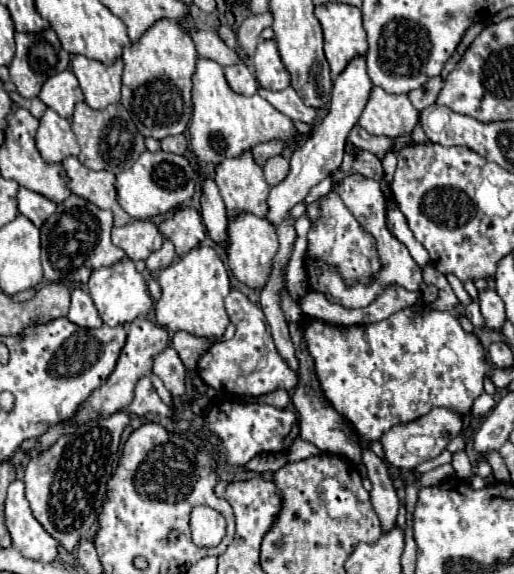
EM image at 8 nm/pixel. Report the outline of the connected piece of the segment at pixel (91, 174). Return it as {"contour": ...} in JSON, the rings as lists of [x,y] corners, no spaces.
{"contour":[[[73,156],[63,162],[63,168],[65,168],[67,176],[71,178],[69,188],[73,194],[87,198],[87,202],[91,202],[103,210],[109,208],[113,212],[115,226],[125,226],[131,222],[131,216],[117,202],[115,176],[111,172],[89,170]]]}

